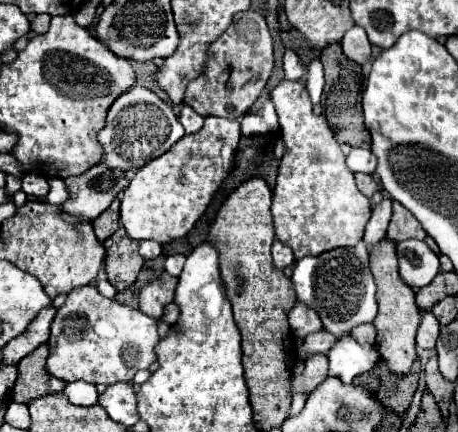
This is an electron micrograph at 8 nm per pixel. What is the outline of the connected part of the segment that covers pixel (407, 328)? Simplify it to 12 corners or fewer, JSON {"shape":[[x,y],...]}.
{"shape":[[395,244],[373,246],[375,346],[405,376],[417,360],[421,314],[399,276]]}

